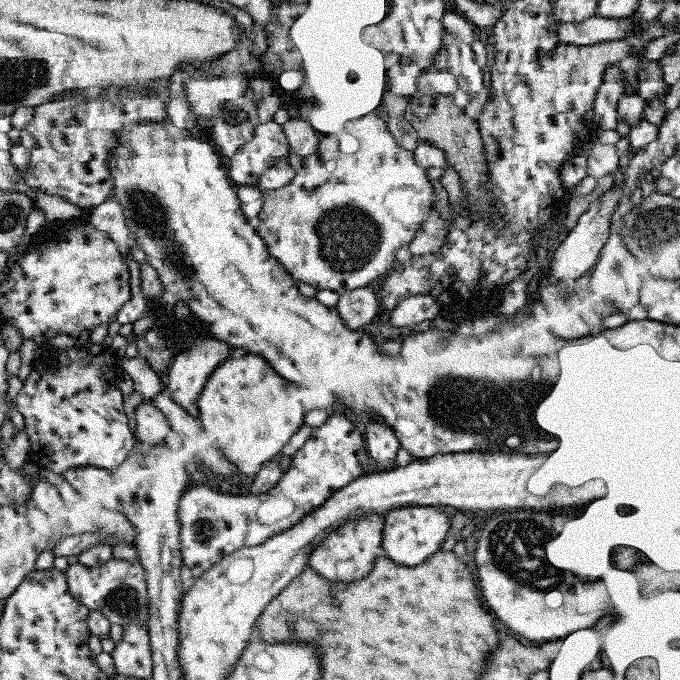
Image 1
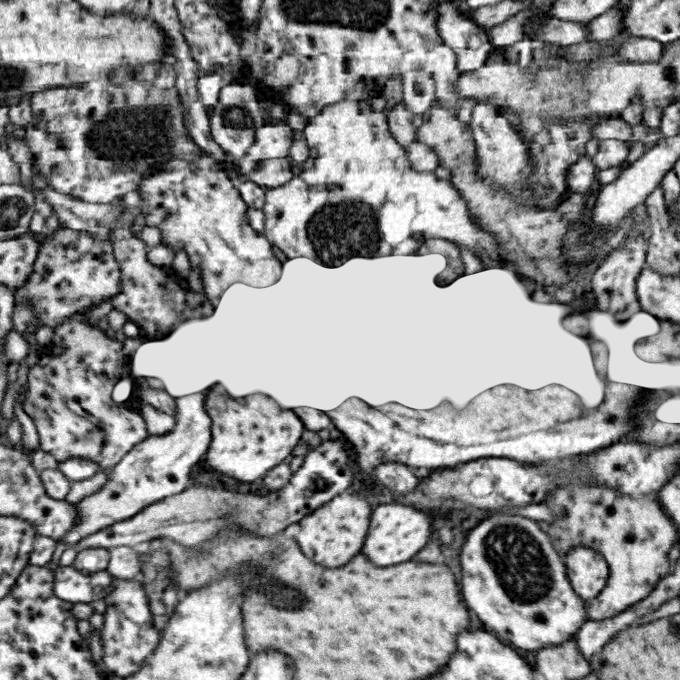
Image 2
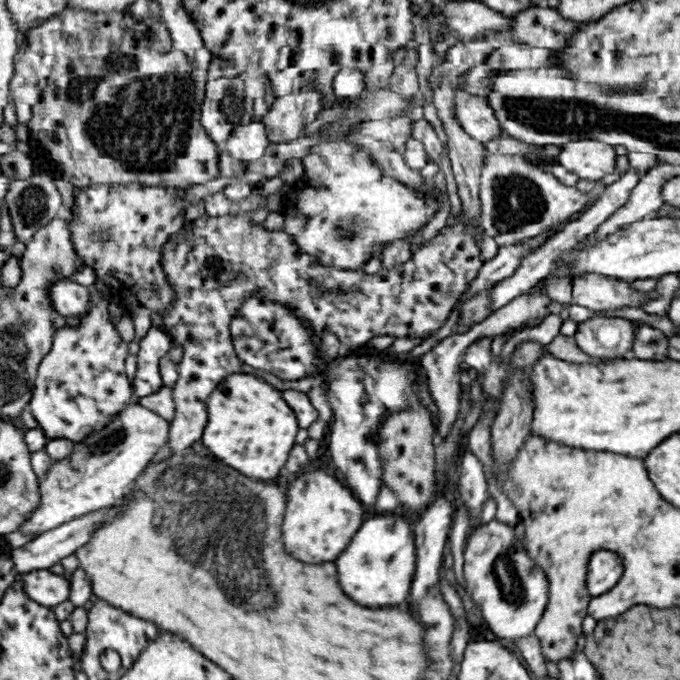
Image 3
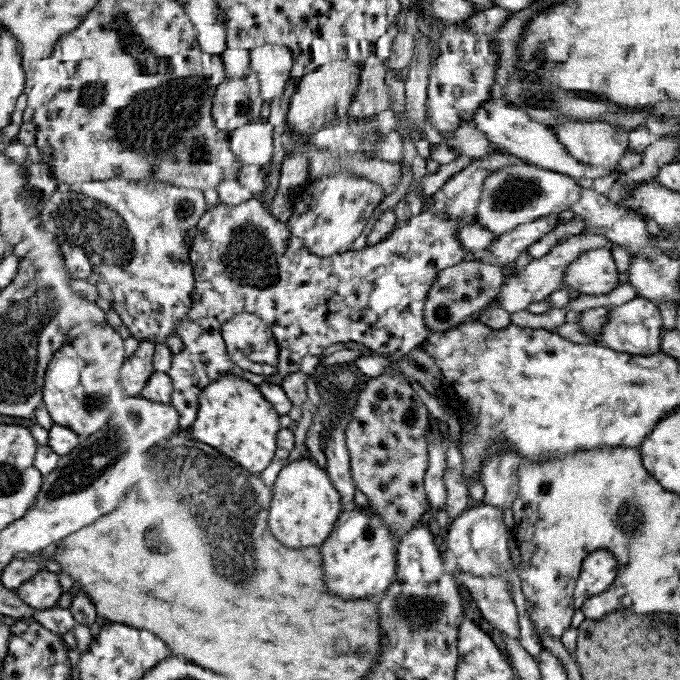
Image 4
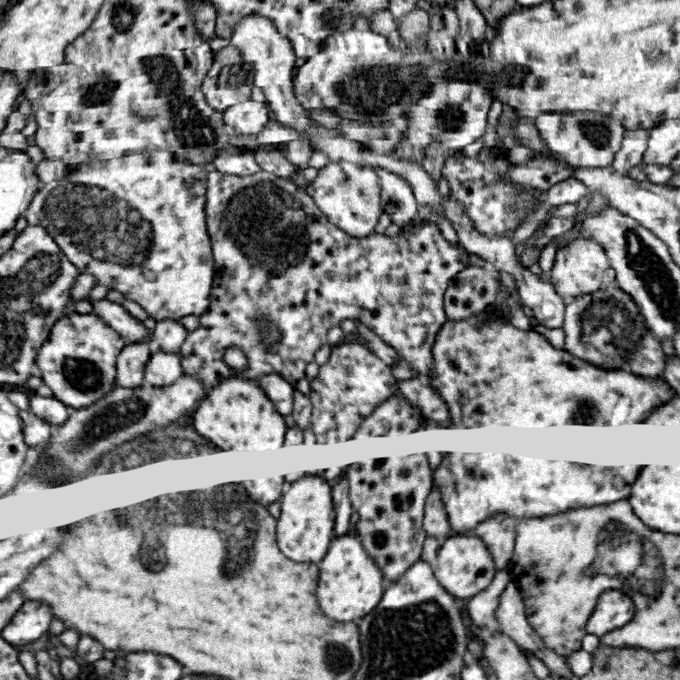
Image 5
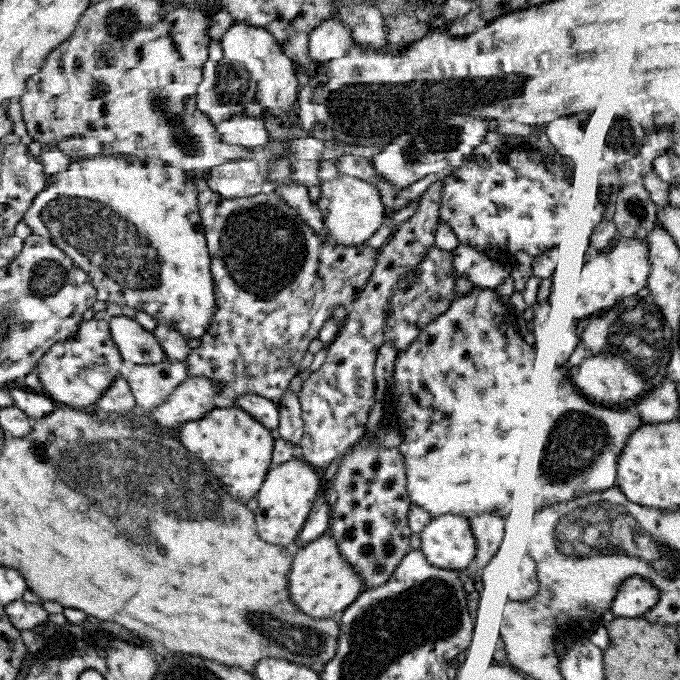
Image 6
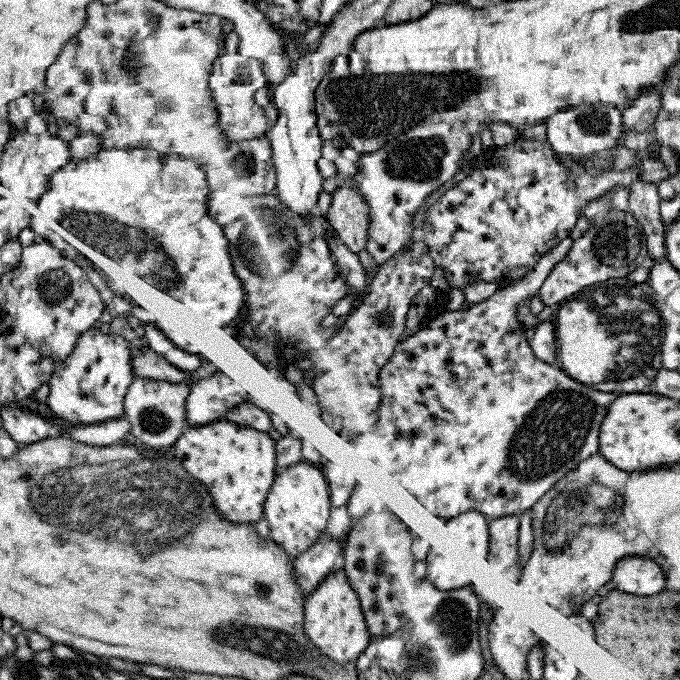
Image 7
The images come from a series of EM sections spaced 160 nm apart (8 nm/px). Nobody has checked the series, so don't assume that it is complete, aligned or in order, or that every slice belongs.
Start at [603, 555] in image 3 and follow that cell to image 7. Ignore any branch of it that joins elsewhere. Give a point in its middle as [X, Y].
[638, 576]

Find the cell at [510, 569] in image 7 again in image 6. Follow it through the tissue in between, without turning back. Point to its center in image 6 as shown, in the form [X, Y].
[489, 527]

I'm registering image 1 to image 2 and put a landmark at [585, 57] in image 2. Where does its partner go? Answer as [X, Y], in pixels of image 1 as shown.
[577, 60]

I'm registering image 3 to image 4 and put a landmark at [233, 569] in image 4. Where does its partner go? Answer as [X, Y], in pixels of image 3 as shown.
[232, 570]

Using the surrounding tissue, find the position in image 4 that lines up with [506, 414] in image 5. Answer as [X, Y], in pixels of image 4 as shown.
[503, 412]

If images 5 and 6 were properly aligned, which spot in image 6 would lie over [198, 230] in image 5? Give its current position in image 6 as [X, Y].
[196, 251]

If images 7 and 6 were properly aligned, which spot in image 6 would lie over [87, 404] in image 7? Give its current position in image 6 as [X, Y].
[84, 377]

